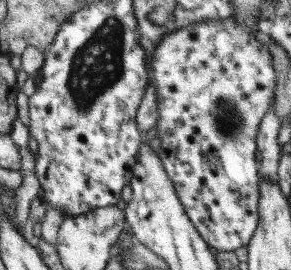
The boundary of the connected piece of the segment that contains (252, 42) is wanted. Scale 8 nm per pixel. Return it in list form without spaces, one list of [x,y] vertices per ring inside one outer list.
[[[233,17],[201,21],[167,33],[155,49],[149,71],[159,96],[158,136],[163,152],[158,154],[187,215],[202,238],[216,250],[236,252],[249,246],[261,220],[263,178],[257,162],[259,130],[275,96],[271,47],[266,45],[265,37],[253,35]]]

